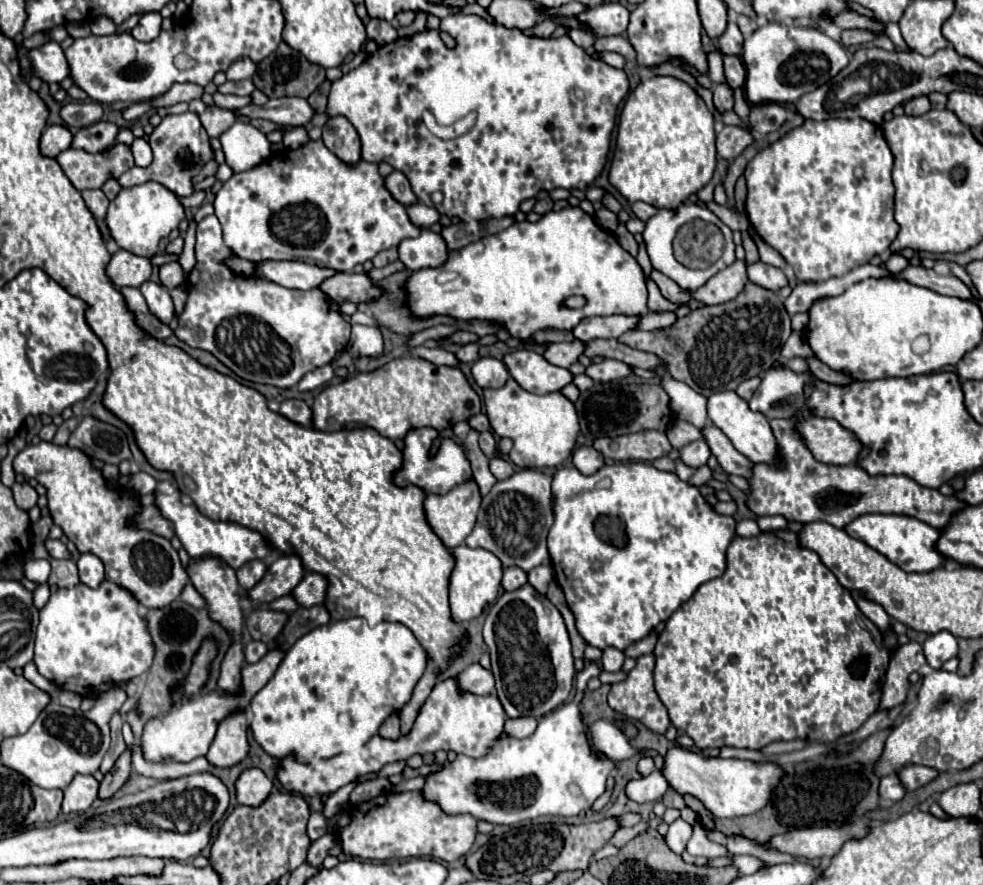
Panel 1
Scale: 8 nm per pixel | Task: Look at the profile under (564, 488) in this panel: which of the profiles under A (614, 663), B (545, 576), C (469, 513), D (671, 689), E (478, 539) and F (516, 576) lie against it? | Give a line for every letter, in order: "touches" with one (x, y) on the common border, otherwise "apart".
A: touches (615, 648)
B: touches (552, 571)
C: apart
D: touches (706, 580)
E: touches (553, 519)
F: apart

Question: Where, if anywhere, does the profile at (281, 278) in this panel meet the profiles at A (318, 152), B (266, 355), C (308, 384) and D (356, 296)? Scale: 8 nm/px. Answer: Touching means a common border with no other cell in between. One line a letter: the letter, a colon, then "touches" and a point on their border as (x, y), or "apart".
A: touches (301, 260)
B: touches (284, 286)
C: apart
D: touches (326, 280)

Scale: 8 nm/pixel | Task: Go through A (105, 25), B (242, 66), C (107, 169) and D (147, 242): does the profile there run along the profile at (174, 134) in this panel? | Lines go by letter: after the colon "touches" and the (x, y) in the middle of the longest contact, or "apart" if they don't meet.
A: apart
B: apart
C: touches (126, 172)
D: touches (155, 182)

